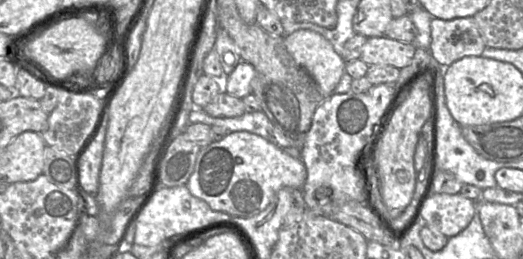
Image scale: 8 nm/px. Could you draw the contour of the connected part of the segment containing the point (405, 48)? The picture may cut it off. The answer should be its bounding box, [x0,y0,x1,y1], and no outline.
[360,36,415,69]

